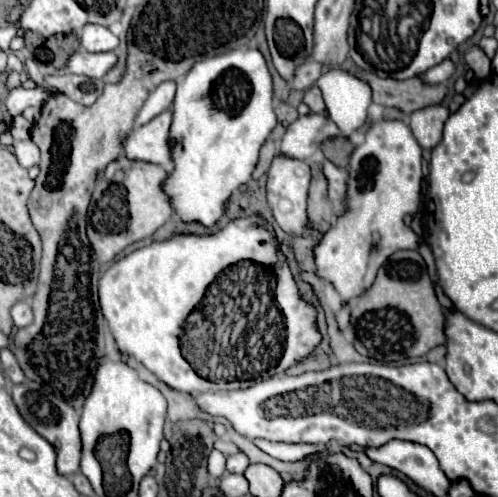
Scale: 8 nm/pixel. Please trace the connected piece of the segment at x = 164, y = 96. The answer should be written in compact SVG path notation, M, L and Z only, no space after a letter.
M162 82L162 84L148 96L148 100L144 102L144 106L140 108L140 112L138 112L138 116L136 116L136 122L134 122L134 128L140 128L140 126L148 124L154 116L158 116L160 112L168 110L168 108L172 106L174 92L176 92L176 84L174 84L174 82Z

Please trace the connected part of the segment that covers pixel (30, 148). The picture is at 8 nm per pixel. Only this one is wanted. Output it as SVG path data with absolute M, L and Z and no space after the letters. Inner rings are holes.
M22 140L22 142L16 142L16 144L14 144L14 154L16 154L18 162L20 162L24 168L38 166L38 160L40 160L40 150L38 150L38 146L36 146L32 140Z

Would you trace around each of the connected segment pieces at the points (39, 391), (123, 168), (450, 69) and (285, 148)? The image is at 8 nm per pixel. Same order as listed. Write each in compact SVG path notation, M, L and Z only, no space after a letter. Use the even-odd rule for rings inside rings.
M24 380L22 384L14 384L12 386L12 400L18 408L18 412L22 414L22 418L42 436L46 438L56 454L58 454L58 472L64 476L76 474L80 470L80 452L82 452L82 440L80 440L80 430L78 430L78 420L80 416L74 412L74 408L70 404L66 404L62 398L54 396L52 392L48 392L42 384L34 382L34 380Z
M120 154L98 176L96 190L88 208L88 228L92 250L100 262L112 262L118 252L136 240L152 236L174 212L170 196L164 192L164 182L170 176L166 168L152 162L130 160Z
M444 60L444 62L436 64L434 68L430 68L424 74L424 78L428 78L428 82L446 82L452 74L454 74L454 64L450 60Z
M322 114L300 116L296 122L292 122L292 126L288 126L280 142L280 152L288 158L306 160L320 148L320 144L326 138L332 138L336 134L338 128L328 116Z

